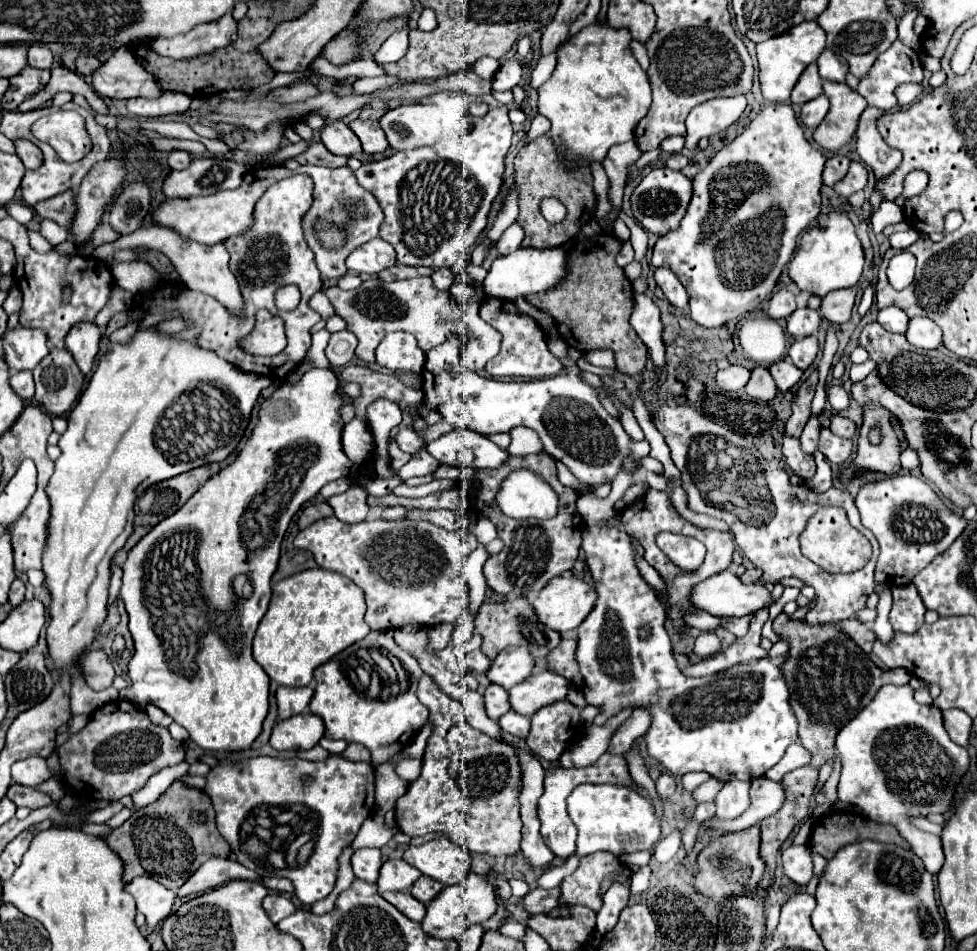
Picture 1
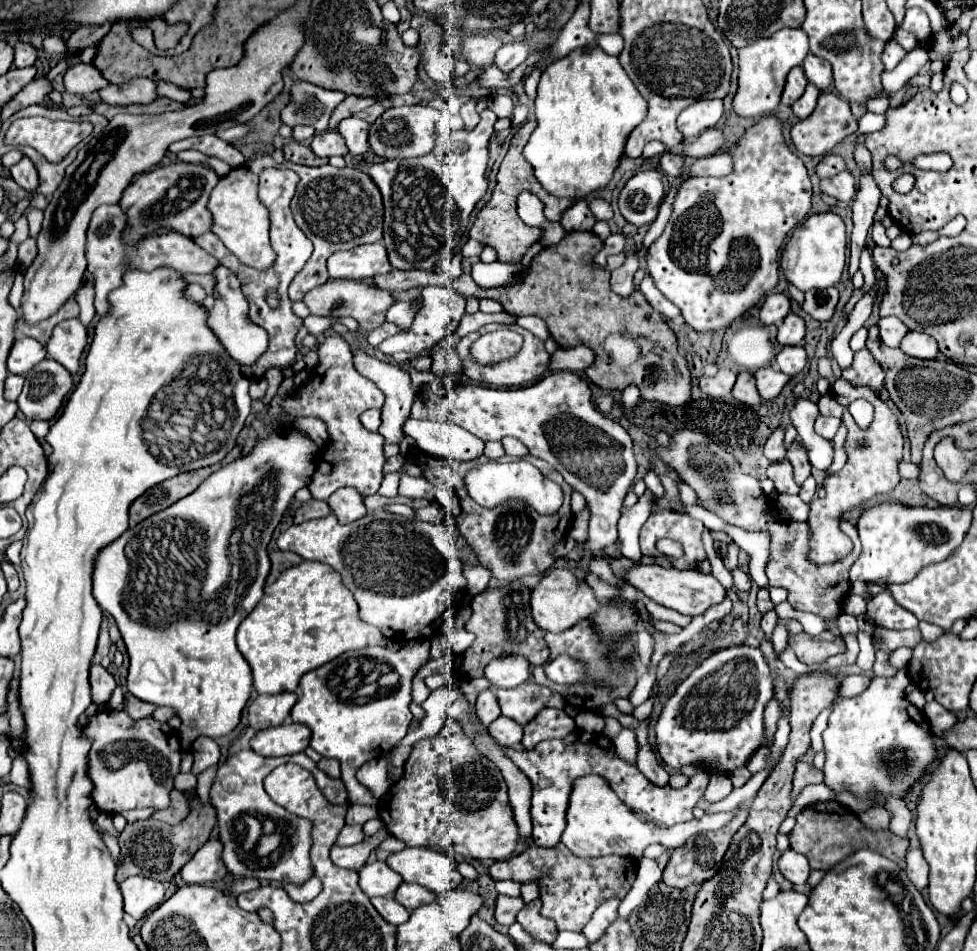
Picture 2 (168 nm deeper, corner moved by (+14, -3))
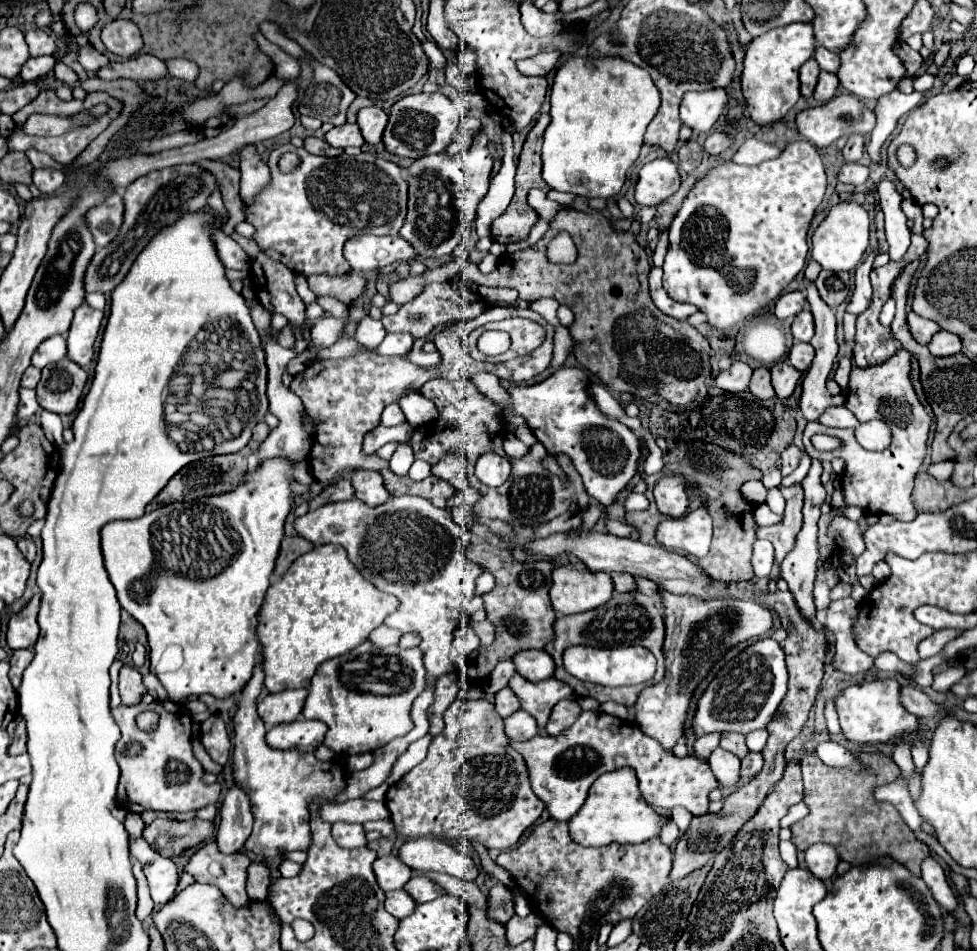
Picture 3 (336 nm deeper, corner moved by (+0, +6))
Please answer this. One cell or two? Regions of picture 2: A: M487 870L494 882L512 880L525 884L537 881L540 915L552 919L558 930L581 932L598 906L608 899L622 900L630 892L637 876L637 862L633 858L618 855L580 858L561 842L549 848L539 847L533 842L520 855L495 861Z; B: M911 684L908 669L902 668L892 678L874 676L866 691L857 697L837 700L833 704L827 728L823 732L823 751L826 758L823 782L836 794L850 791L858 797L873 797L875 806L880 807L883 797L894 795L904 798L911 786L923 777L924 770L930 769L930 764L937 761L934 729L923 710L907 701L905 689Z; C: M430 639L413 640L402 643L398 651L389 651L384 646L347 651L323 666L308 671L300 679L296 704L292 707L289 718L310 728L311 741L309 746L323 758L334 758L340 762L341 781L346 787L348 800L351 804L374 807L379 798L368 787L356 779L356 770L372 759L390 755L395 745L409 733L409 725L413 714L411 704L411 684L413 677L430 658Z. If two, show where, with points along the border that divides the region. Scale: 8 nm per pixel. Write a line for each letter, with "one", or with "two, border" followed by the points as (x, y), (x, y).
A: one
B: one
C: one

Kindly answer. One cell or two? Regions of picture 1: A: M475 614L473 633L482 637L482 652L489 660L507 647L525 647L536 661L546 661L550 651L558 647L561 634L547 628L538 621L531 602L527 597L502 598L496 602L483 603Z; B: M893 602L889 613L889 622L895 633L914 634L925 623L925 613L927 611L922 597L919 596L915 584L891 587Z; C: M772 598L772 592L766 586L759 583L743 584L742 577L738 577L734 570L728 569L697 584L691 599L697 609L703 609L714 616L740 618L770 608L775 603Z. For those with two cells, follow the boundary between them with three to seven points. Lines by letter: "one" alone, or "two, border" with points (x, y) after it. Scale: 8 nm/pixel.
A: one
B: one
C: one

